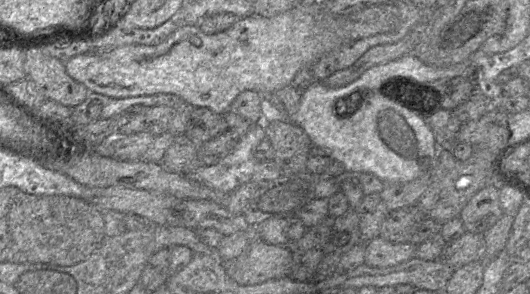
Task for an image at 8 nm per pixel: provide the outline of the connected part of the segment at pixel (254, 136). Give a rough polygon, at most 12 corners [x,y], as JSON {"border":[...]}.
{"border":[[254,123],[230,154],[185,175],[221,193],[252,179],[266,124]]}

